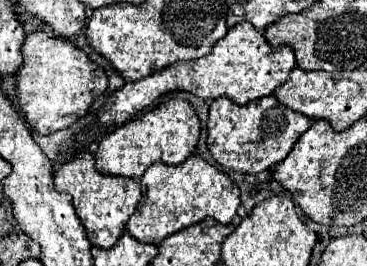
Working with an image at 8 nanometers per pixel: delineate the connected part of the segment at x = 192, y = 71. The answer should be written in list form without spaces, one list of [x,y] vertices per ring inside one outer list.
[[[239,22],[237,26],[229,28],[229,32],[213,46],[211,54],[197,58],[195,62],[175,62],[175,66],[167,66],[163,72],[159,70],[137,82],[125,82],[125,86],[117,90],[109,98],[109,102],[97,112],[99,124],[123,124],[139,110],[153,104],[161,94],[171,90],[187,90],[203,100],[227,96],[237,104],[247,104],[251,100],[273,94],[273,90],[287,80],[293,66],[295,56],[289,46],[271,46],[265,40],[263,32],[255,30],[251,22]]]

